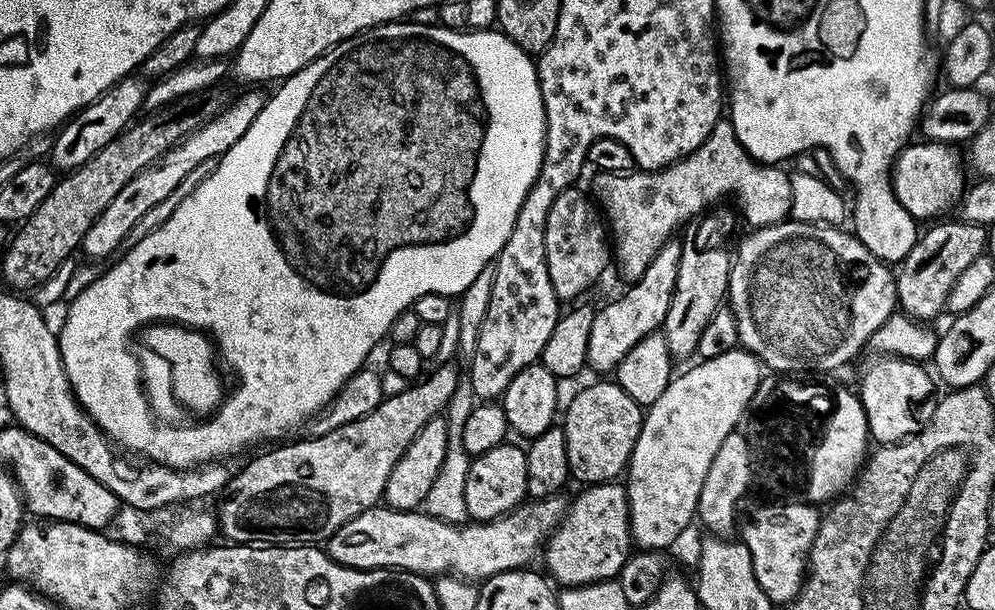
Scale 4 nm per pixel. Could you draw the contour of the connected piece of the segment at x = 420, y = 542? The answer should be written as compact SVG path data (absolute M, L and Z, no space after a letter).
M557 494L554 496L548 496L545 500L532 500L531 502L525 502L520 505L519 508L515 508L513 512L508 512L505 516L499 516L497 520L486 520L483 522L465 522L459 524L447 524L444 521L440 521L436 517L428 516L423 510L413 510L410 512L399 512L393 508L387 506L377 506L374 508L366 509L362 514L358 514L350 522L346 522L343 526L334 532L332 536L326 542L327 556L334 562L342 565L344 568L357 568L359 571L370 571L374 568L390 568L398 572L413 572L419 576L427 576L429 578L441 577L445 574L451 574L453 577L463 578L469 582L483 582L488 579L489 576L498 574L499 572L514 572L523 569L532 559L541 555L542 549L549 536L556 531L561 520L564 518L566 511L566 500L563 500L563 495Z

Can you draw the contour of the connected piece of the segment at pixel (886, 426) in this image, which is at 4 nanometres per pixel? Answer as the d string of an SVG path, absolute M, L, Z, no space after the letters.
M876 358L865 370L858 399L865 408L871 439L877 445L899 444L909 436L915 436L931 421L937 401L932 398L933 377L930 372L928 377L924 368L927 367L915 360Z

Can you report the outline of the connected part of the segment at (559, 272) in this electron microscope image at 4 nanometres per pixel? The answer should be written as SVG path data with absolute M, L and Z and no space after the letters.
M576 186L567 188L558 194L558 198L554 198L554 206L550 206L544 227L546 266L556 299L561 302L572 300L582 295L587 288L594 287L600 275L610 268L614 256L605 217L590 199L589 193L579 192L578 189Z

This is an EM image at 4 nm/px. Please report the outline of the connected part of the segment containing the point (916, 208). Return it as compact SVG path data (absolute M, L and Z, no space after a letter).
M935 142L924 144L909 143L896 157L892 170L892 189L906 209L917 222L935 221L943 212L959 205L966 192L964 168L960 165L960 156L955 147Z

